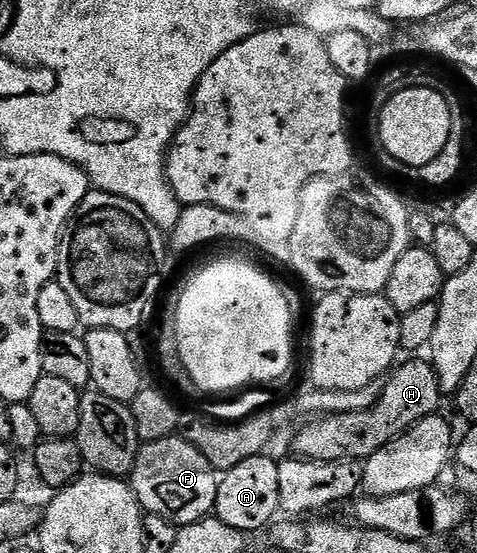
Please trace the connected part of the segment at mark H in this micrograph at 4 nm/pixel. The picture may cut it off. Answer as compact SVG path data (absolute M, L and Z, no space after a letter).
M408 358L404 365L401 363L388 376L385 392L369 409L356 413L317 415L309 419L307 421L309 424L296 436L295 455L306 460L322 462L335 460L363 462L378 450L382 450L382 446L386 446L394 438L398 438L403 432L408 432L422 418L437 415L441 411L440 399L442 399L438 378L431 363L427 359L420 359L424 358Z

